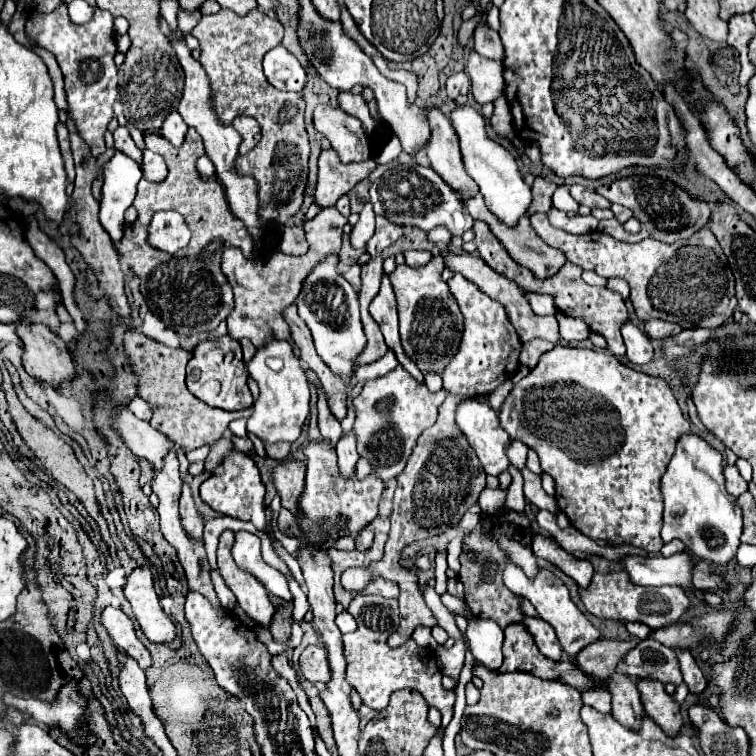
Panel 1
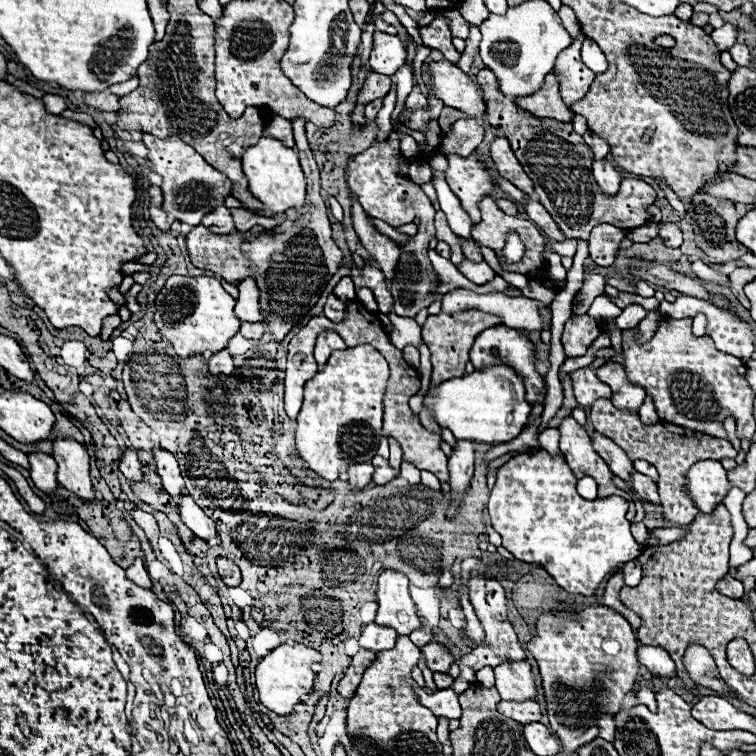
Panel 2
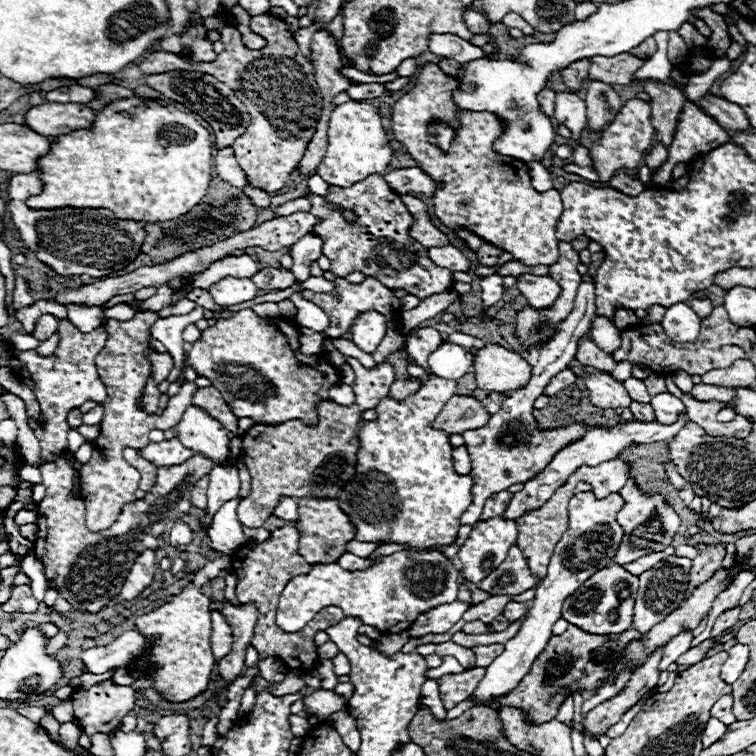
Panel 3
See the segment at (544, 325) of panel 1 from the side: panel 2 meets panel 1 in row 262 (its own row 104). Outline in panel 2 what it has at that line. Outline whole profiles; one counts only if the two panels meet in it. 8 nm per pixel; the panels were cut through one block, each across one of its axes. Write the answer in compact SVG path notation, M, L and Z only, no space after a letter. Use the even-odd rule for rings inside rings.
M440 60L430 64L432 80L434 80L434 92L440 96L440 100L456 108L468 116L484 118L486 116L486 102L480 86L464 72L460 72L452 62Z

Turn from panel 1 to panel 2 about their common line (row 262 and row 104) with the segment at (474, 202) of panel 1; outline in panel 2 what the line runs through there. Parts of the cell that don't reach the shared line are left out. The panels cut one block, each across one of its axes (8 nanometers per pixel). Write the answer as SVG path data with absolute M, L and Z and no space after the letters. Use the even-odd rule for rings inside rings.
M552 70L546 76L540 92L526 96L526 98L520 98L516 104L520 108L532 112L538 118L554 118L554 120L562 120L562 122L572 120L572 112L566 108L566 104L560 98L560 84L558 84L556 70Z

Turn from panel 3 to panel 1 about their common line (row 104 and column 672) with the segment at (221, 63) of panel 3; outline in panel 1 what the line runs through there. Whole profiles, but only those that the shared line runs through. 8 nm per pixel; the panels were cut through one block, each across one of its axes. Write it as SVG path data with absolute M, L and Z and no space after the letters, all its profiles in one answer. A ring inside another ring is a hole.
M532 214L530 222L548 246L562 250L566 258L580 268L594 270L604 278L624 278L630 284L630 300L642 322L660 318L680 324L682 328L718 328L738 306L734 296L734 274L710 228L678 244L664 244L652 238L638 244L626 244L602 232L588 232L582 236L568 234L550 226L546 214Z

